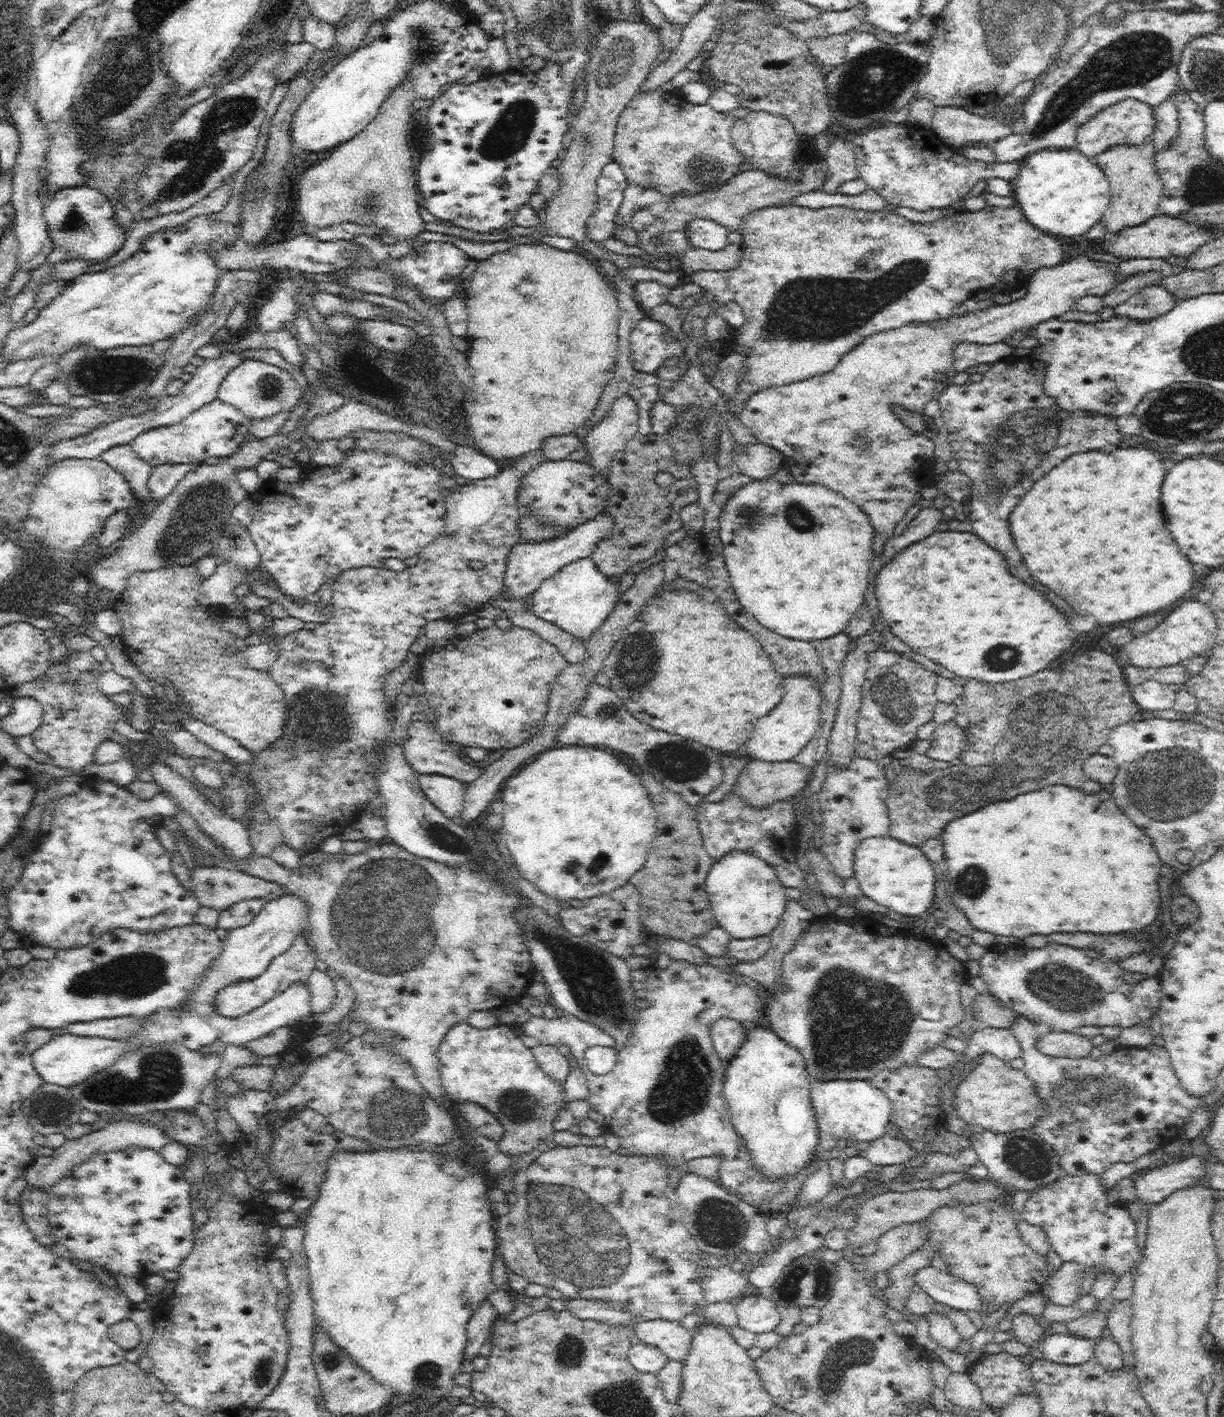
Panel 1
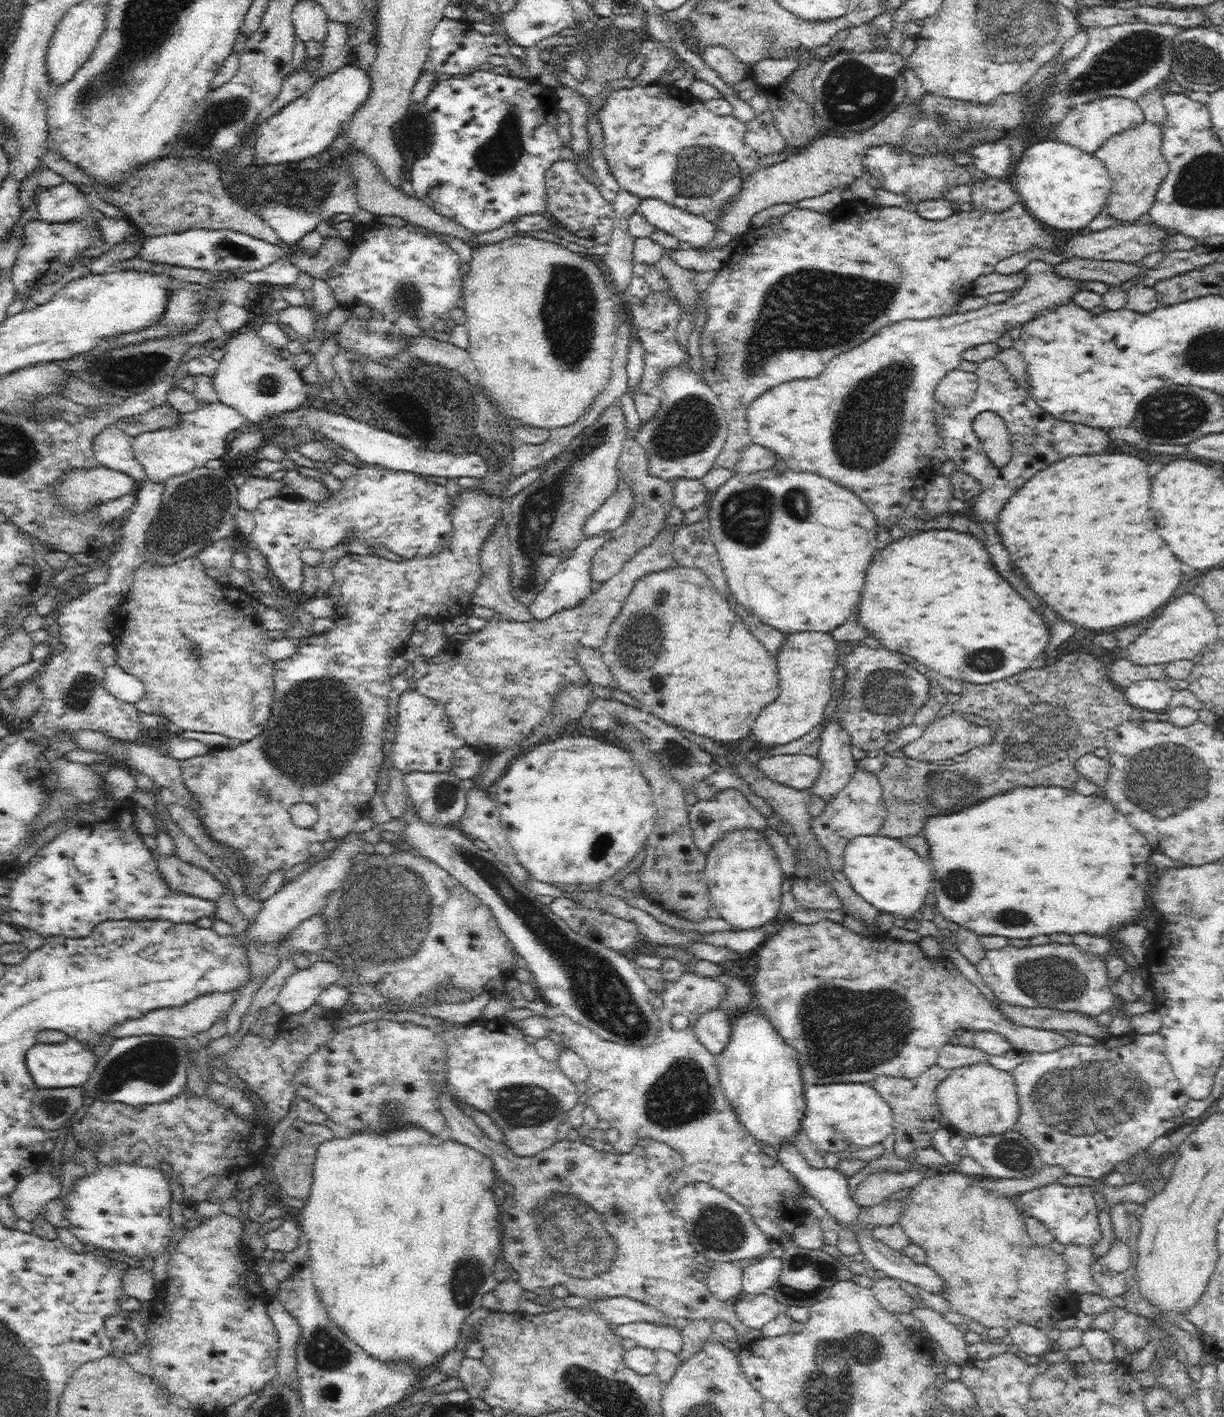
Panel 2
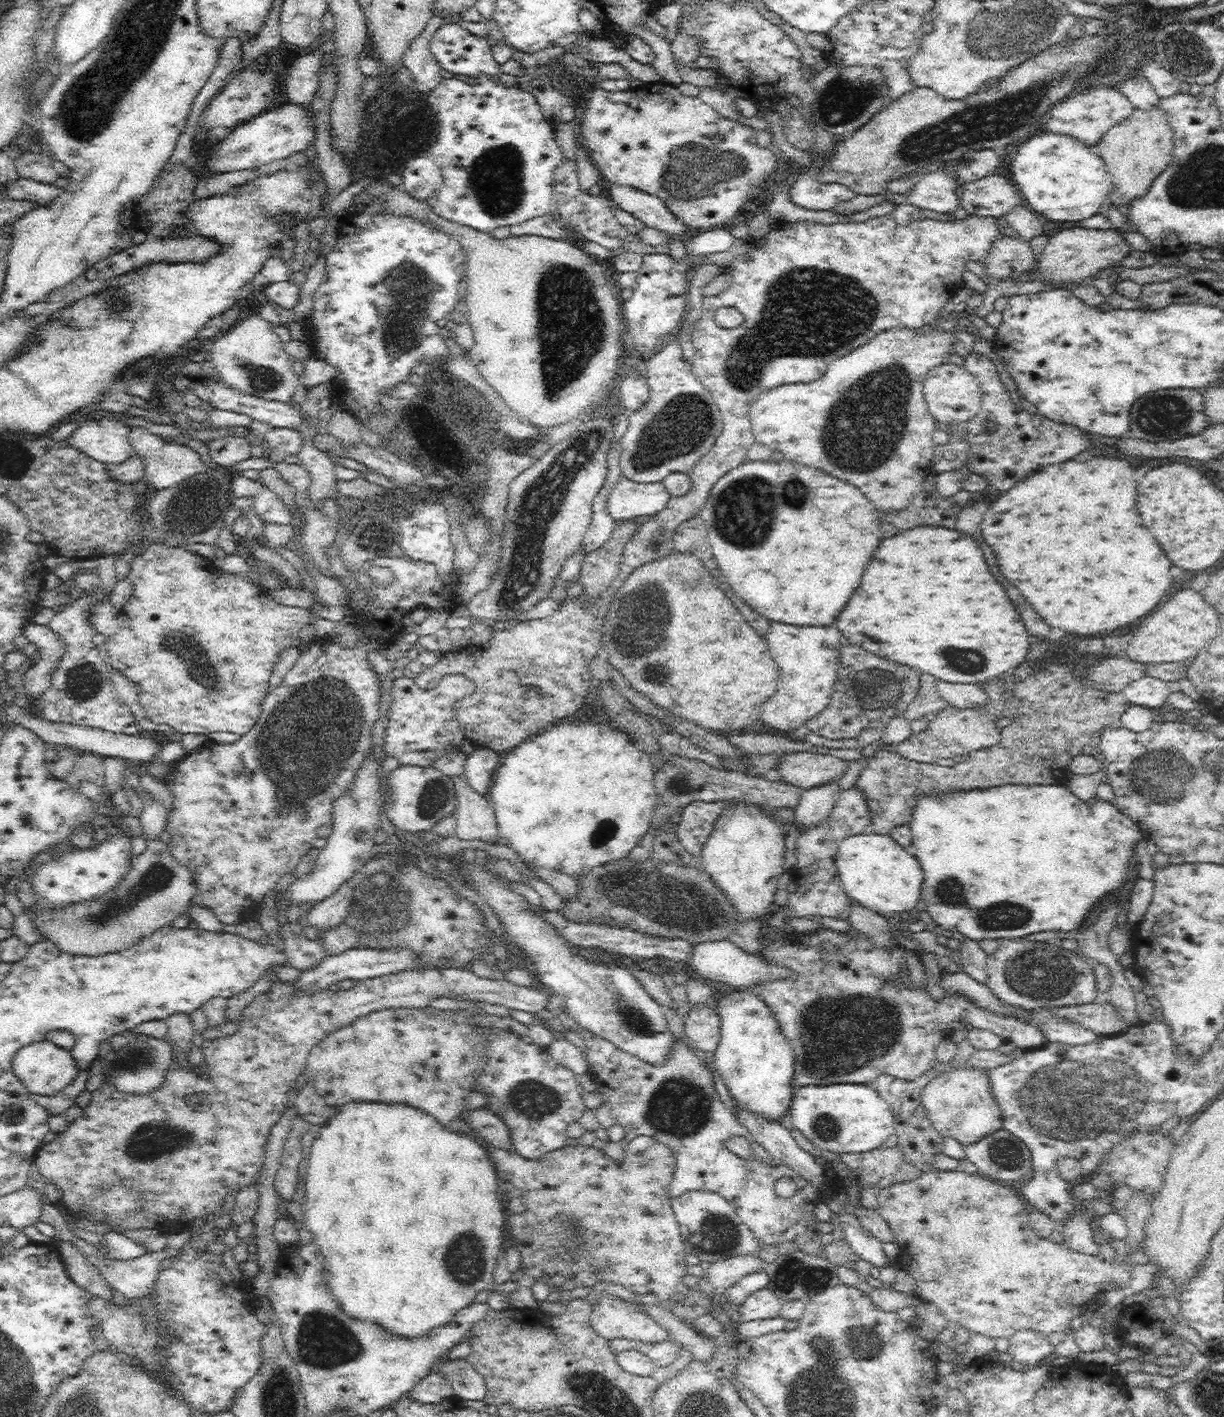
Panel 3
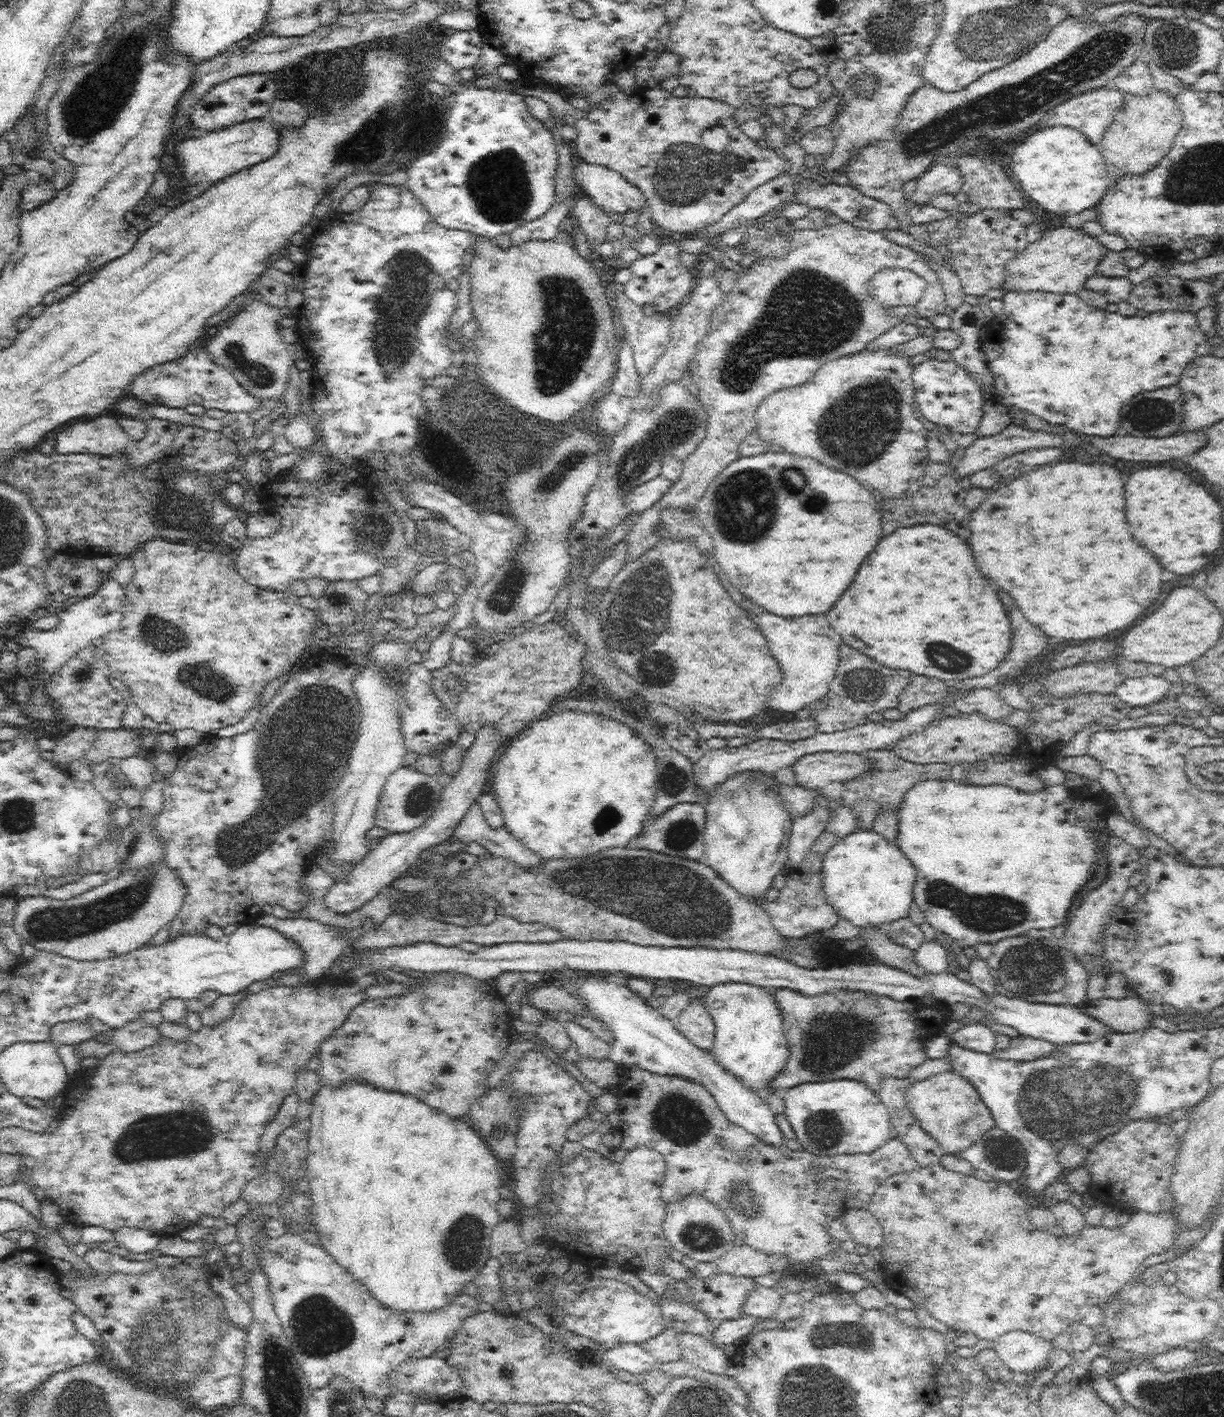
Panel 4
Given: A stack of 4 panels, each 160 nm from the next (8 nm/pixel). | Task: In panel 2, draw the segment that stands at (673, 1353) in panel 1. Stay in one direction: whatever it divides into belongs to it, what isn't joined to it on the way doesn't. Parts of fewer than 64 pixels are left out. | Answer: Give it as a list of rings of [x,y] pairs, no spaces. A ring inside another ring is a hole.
[[[606,1318],[606,1329],[620,1340],[632,1339],[646,1348],[664,1348],[678,1353],[683,1345],[676,1327],[656,1326],[645,1322],[616,1324]]]

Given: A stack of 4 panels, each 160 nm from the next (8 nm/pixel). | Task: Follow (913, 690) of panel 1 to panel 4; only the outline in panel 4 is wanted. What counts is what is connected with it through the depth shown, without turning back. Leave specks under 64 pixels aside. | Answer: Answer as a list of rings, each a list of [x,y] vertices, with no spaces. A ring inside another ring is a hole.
[[[842,642],[838,648],[839,662],[836,674],[826,690],[826,694],[810,704],[813,717],[817,720],[818,731],[832,733],[846,730],[868,719],[866,715],[894,708],[900,690],[906,686],[912,675],[908,671],[896,671],[876,664],[867,654]]]

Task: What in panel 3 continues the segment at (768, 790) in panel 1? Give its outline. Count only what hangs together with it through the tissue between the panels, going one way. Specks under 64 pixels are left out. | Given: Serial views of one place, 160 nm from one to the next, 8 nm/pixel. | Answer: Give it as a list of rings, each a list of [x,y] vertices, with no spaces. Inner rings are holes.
[[[795,751],[783,756],[777,775],[802,790],[808,790],[838,781],[847,770],[848,761],[840,756]]]

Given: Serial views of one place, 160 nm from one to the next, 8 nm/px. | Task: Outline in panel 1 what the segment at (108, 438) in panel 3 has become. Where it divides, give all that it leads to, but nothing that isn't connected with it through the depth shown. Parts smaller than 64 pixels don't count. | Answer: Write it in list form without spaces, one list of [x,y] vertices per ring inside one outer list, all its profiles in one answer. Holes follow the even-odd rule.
[[[129,443],[112,446],[104,450],[98,458],[110,465],[116,472],[123,474],[131,484],[136,498],[144,499],[151,466],[137,457]]]

